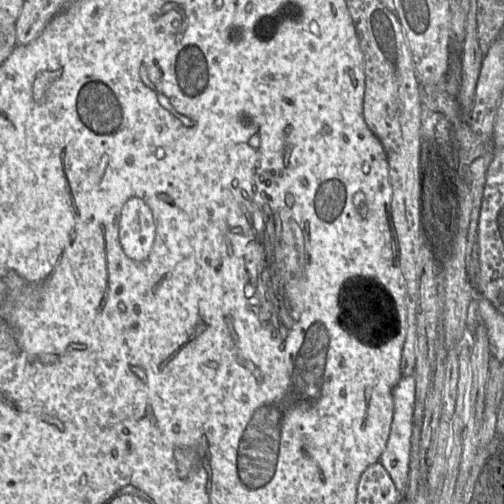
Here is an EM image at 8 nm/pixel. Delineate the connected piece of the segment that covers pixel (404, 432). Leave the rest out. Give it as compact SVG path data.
M402 376L392 391L393 416L387 443L380 456L379 462L390 475L396 490L403 494L407 487L409 458L411 450L411 435L415 402L415 377Z

